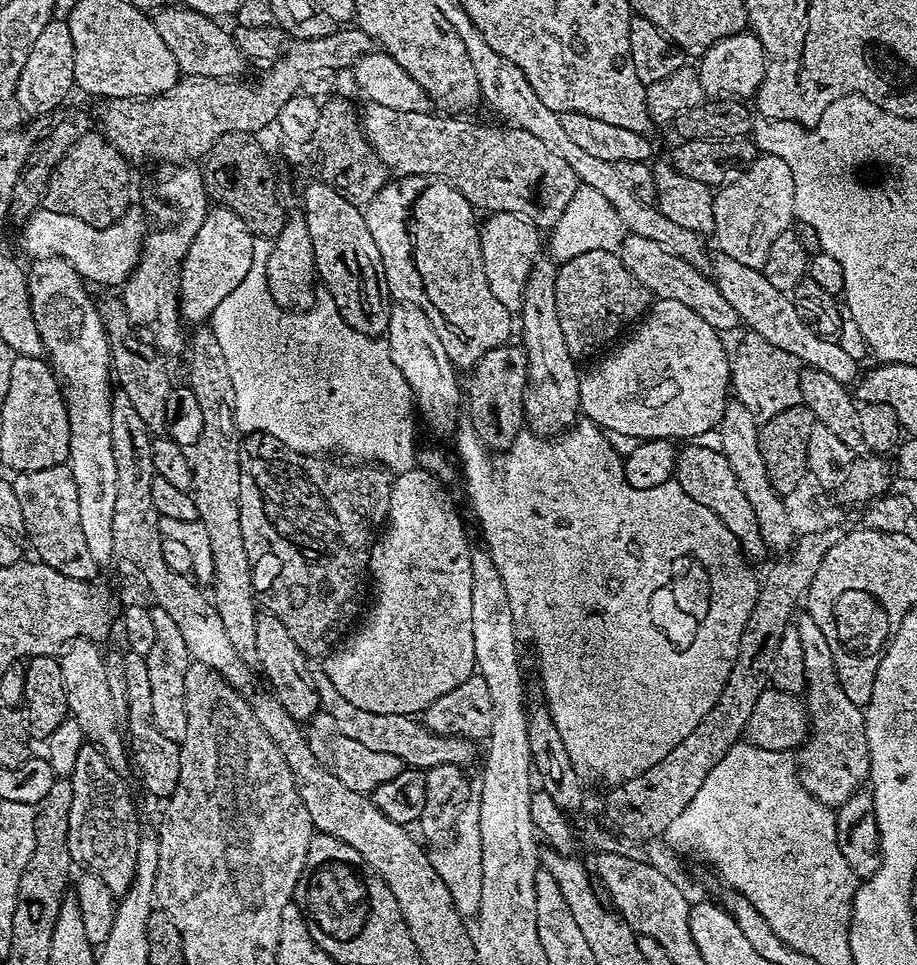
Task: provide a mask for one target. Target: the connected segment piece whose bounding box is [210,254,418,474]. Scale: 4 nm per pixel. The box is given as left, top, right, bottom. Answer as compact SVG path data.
M257 254L252 263L252 269L246 274L246 278L242 278L242 282L238 286L238 290L234 290L226 298L222 298L222 306L218 306L218 310L214 310L210 321L210 327L214 330L214 334L218 338L218 346L222 346L222 354L226 358L226 366L230 366L230 378L234 382L234 398L236 399L236 422L240 425L241 433L247 434L250 432L265 432L274 438L278 438L278 442L282 442L286 446L290 446L295 452L304 452L307 456L323 457L325 454L332 454L328 452L341 452L344 456L353 456L353 461L356 462L377 462L385 469L391 470L393 473L399 474L401 472L409 472L418 460L418 449L416 450L416 420L412 417L412 410L414 411L414 395L410 385L407 384L406 378L403 377L402 372L391 361L391 356L388 353L387 343L383 339L373 338L362 334L358 330L351 328L347 322L342 318L342 314L338 310L338 306L334 306L334 298L327 294L320 294L315 297L314 306L307 310L285 310L281 308L278 302L274 302L274 298L268 289L268 279L266 278L266 266L264 265L265 257Z

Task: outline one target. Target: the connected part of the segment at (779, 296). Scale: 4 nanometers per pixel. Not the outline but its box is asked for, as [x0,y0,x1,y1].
[712,254,862,386]

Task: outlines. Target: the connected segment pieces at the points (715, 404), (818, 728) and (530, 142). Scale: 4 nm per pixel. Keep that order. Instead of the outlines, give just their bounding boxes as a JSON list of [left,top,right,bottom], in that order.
[[581,300,732,442],[794,614,870,810],[362,102,578,230]]

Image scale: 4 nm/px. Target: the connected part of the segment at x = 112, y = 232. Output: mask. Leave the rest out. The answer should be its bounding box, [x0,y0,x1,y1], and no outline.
[23,207,150,285]

